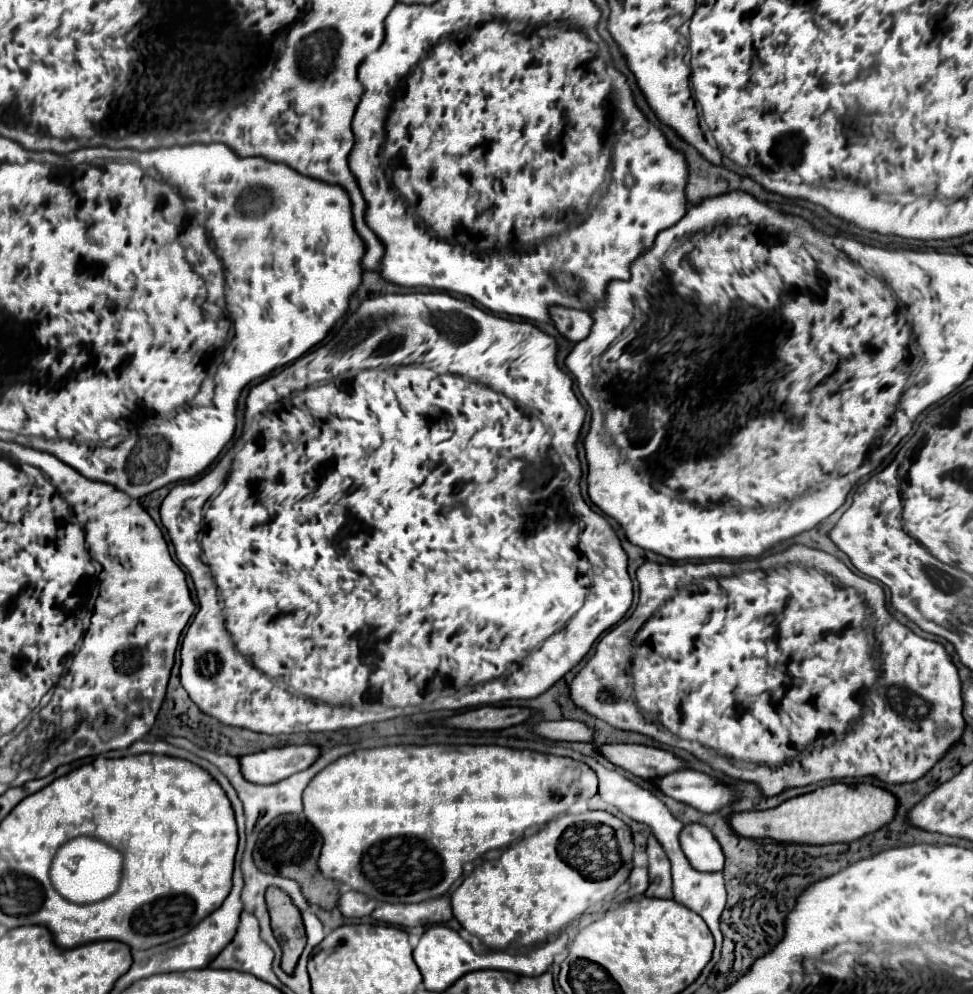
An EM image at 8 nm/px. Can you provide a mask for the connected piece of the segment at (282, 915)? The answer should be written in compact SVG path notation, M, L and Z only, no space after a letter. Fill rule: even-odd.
M269 888L265 892L265 900L271 916L273 934L277 936L277 942L281 944L281 950L283 950L281 968L283 972L293 974L297 960L307 944L301 912L293 906L291 898L279 888Z

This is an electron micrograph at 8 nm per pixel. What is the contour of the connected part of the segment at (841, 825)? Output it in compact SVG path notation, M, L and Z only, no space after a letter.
M829 784L817 788L815 792L791 798L777 808L765 812L735 812L727 816L731 830L745 838L773 838L777 842L791 844L831 844L831 842L851 842L869 832L879 830L889 820L893 820L897 800L883 788L873 784Z

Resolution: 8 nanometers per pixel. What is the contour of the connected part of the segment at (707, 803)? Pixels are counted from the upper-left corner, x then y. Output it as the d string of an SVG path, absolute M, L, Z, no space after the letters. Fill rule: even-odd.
M677 770L673 774L665 774L659 778L651 780L665 796L671 796L679 802L685 802L693 808L697 808L699 812L717 812L721 808L725 808L727 804L733 802L733 792L721 784L717 784L711 776L703 774L703 772L693 772L693 770Z

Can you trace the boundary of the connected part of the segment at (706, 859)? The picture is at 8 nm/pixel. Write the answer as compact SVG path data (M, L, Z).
M689 824L681 830L681 848L699 872L721 872L723 870L723 852L713 834L701 824Z

